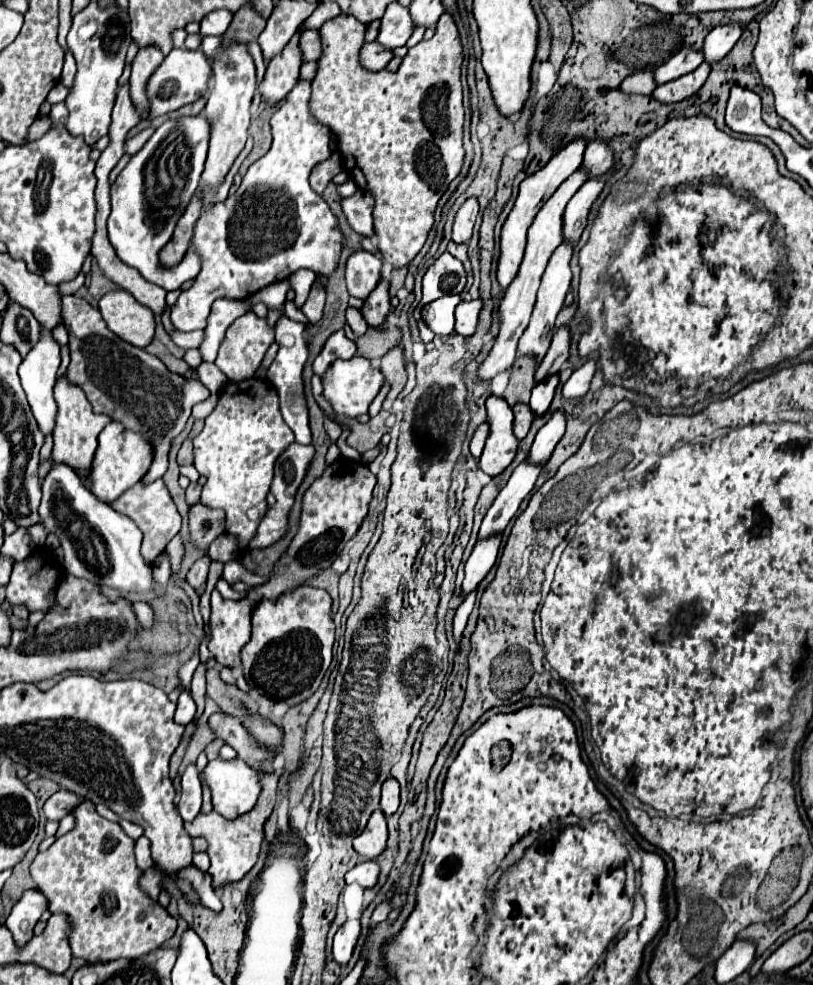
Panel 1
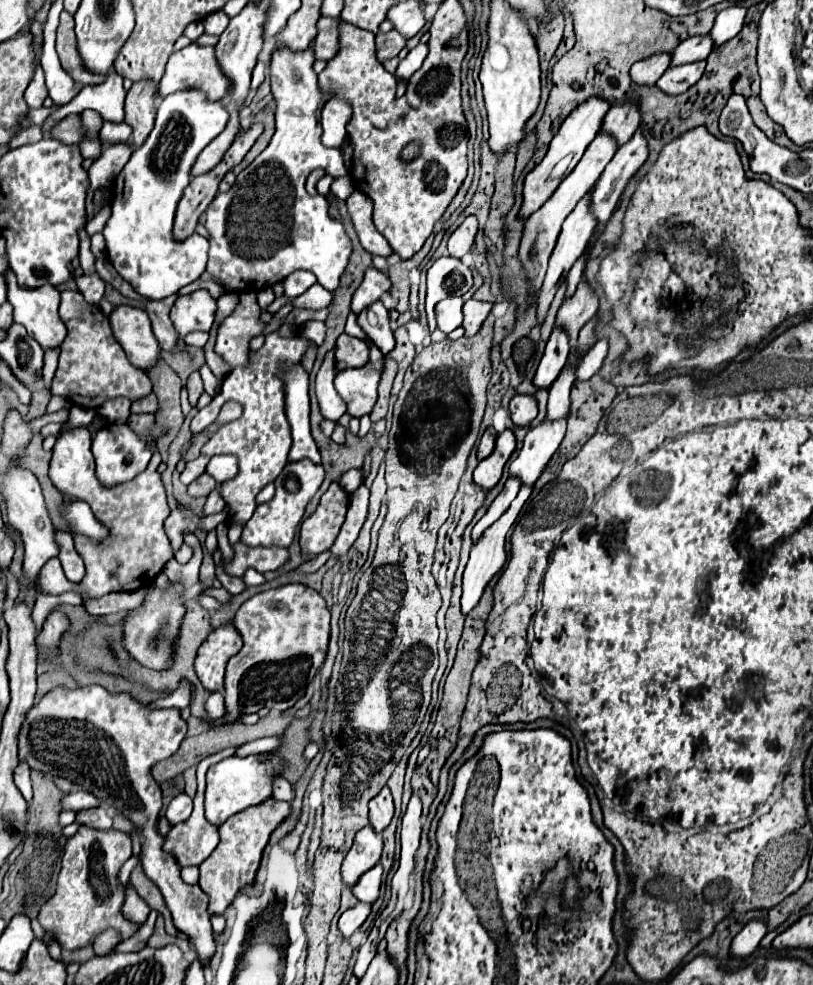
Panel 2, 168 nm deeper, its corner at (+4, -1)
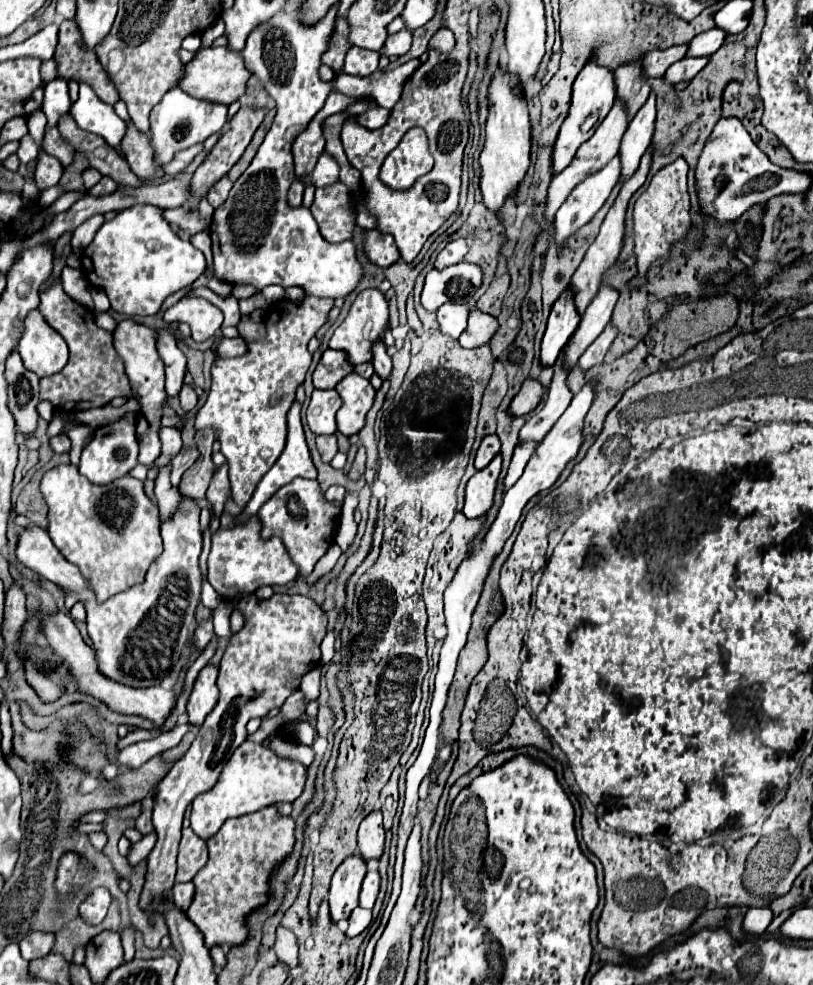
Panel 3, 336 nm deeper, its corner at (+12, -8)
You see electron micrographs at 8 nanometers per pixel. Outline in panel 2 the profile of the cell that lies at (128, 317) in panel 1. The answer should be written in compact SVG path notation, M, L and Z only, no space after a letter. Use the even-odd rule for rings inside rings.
M122 305L114 309L110 323L114 337L122 345L130 363L144 371L152 369L160 359L160 345L152 333L146 311Z

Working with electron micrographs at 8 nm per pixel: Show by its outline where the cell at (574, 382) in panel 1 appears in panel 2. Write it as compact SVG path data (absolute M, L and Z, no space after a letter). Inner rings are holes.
M608 339L596 341L596 345L584 355L582 363L578 365L576 379L580 379L580 381L590 379L590 377L602 367L602 363L604 363L604 359L606 359L606 353L608 353Z

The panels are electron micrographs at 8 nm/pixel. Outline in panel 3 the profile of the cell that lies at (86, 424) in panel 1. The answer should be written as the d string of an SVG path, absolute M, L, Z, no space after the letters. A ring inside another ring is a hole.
M68 464L48 470L42 476L40 490L50 508L48 534L52 542L60 548L62 554L66 554L68 562L74 562L80 568L90 590L94 590L96 594L96 602L106 602L110 596L144 582L150 564L162 554L162 538L158 524L158 506L152 504L144 494L142 480L124 476L120 478L120 482L112 482L108 486L92 486L84 476L80 476L78 466Z

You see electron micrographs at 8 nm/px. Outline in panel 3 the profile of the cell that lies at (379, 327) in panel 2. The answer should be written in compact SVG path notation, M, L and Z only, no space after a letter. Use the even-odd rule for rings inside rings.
M382 340L372 346L372 356L374 356L374 358L372 358L374 372L376 372L382 380L386 380L386 378L390 376L390 372L392 372L392 362L390 362L390 356L388 356L386 346L384 346Z

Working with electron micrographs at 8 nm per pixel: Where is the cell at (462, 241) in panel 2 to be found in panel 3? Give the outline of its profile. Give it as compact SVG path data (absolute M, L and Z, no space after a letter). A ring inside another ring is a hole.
M458 238L458 240L452 240L444 246L444 250L436 256L436 262L434 266L438 270L446 268L446 266L452 266L452 264L458 264L460 260L464 260L464 256L468 254L468 244L464 238Z

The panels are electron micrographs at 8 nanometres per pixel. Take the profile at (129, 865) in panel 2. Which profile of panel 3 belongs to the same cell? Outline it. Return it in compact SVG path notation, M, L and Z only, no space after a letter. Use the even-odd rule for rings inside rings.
M94 888L88 894L88 898L80 904L80 916L90 924L98 924L106 916L110 904L112 904L112 894L106 888Z

